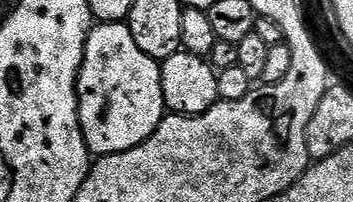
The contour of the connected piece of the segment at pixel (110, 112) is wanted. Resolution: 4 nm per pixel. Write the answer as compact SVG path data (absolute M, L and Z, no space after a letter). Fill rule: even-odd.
M99 22L88 32L83 65L79 71L79 121L87 149L96 157L133 150L157 130L165 115L159 65L160 61L149 58L149 54L133 42L133 34L126 23Z

